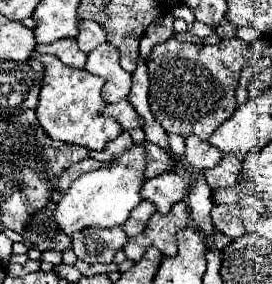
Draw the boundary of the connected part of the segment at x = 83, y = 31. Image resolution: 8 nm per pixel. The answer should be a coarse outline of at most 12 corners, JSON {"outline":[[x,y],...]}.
{"outline":[[79,20],[77,44],[85,54],[105,42],[105,30]]}

